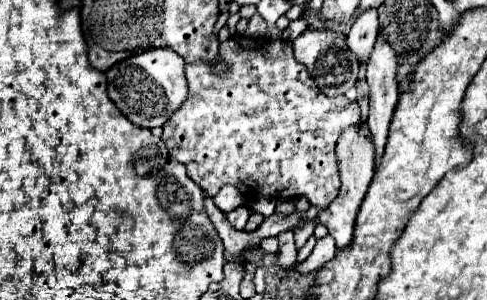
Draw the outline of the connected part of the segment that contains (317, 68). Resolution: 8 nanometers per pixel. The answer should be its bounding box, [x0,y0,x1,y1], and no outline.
[293,28,359,96]

